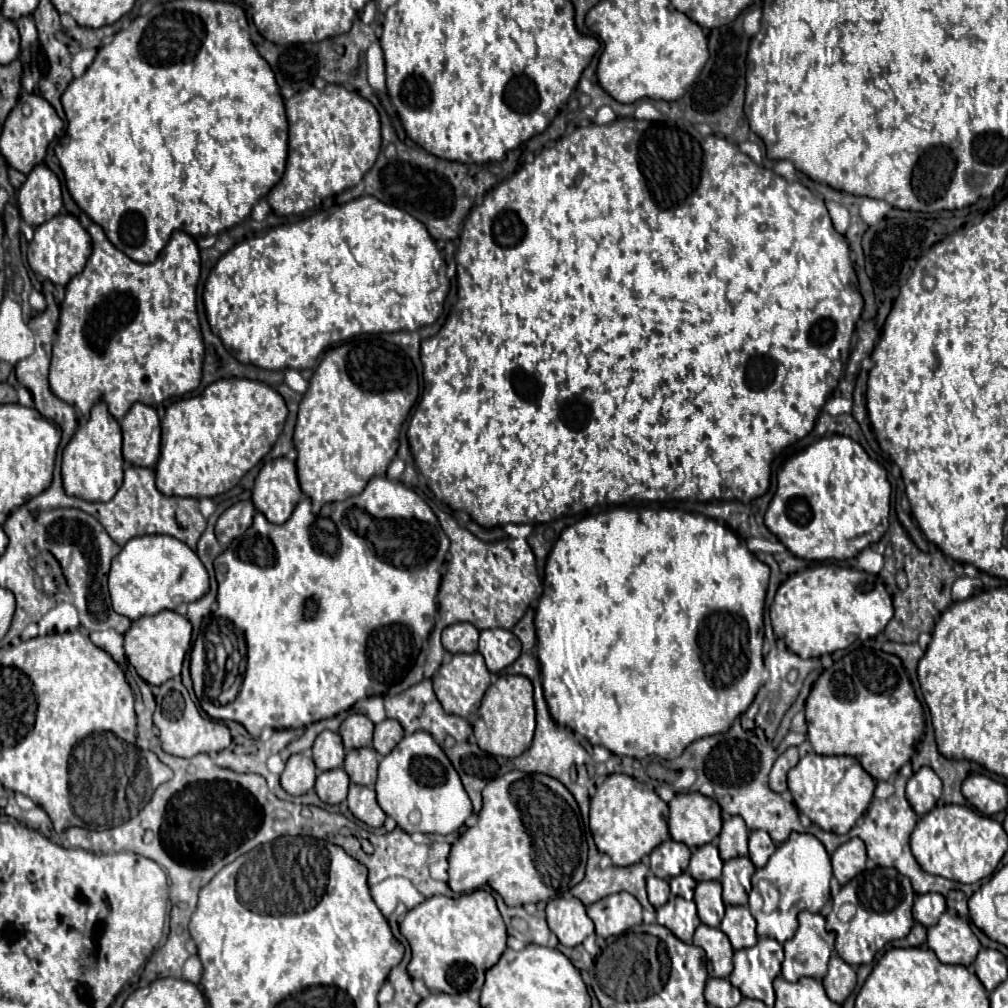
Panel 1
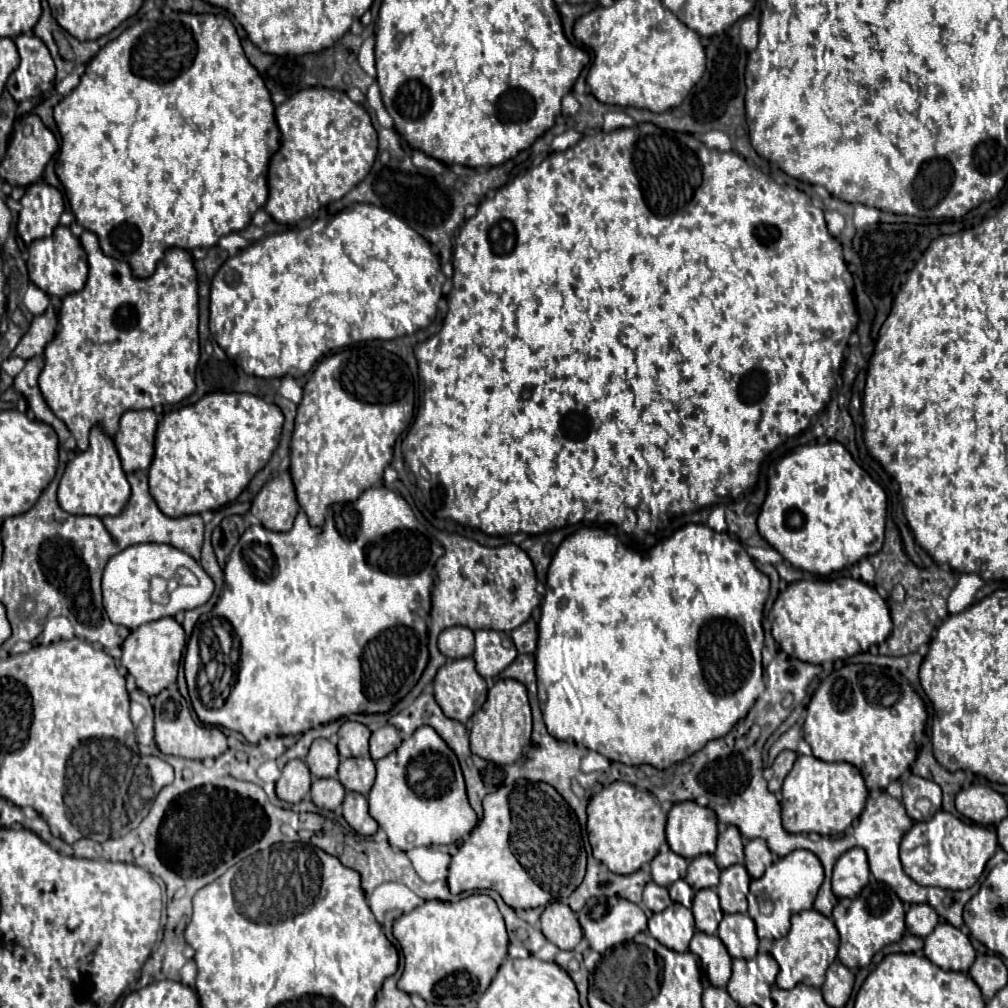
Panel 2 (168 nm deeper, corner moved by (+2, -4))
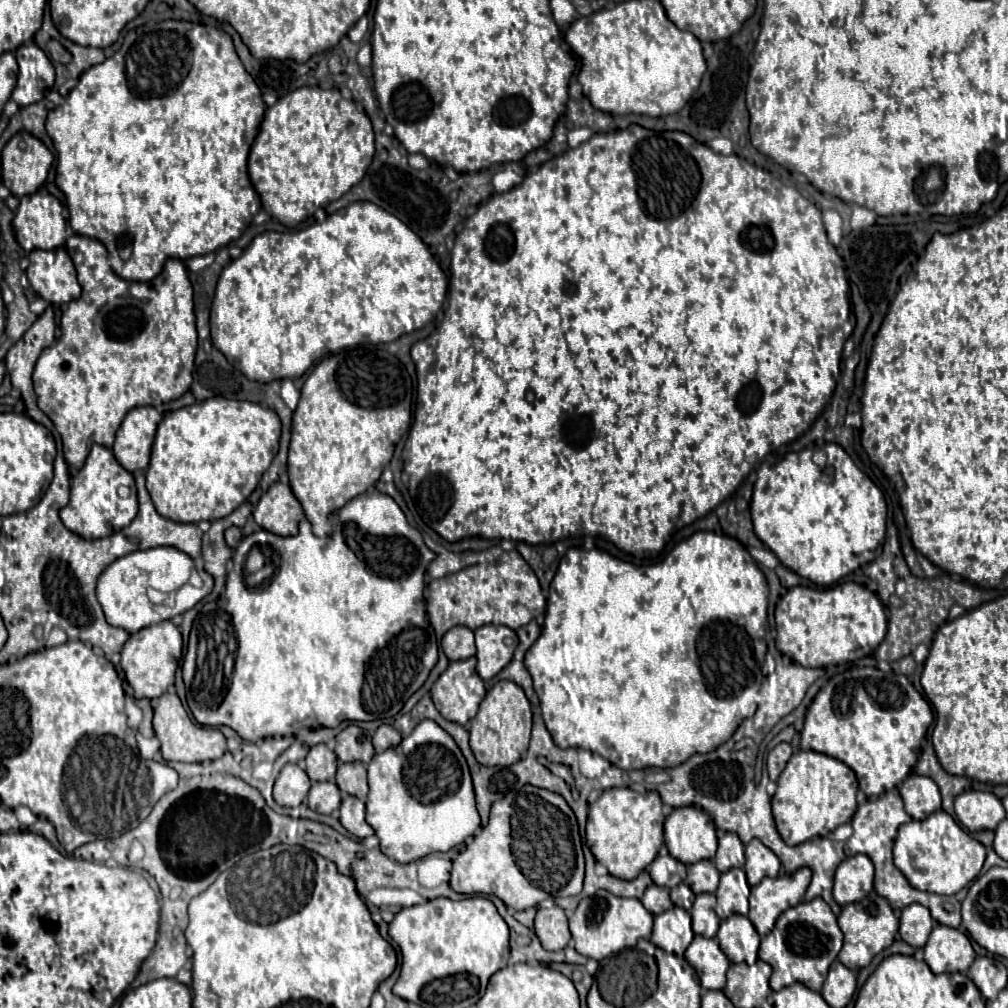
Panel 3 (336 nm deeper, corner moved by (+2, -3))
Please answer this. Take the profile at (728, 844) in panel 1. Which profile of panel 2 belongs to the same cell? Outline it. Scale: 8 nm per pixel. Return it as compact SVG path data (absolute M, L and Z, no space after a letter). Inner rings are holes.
M727 826L725 832L719 834L717 850L715 850L715 862L723 870L731 864L743 864L743 838L741 832L735 826Z

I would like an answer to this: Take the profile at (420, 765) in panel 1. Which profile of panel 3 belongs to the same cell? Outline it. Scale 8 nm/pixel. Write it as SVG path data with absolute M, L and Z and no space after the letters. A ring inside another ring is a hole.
M431 719L421 721L411 735L403 737L397 747L387 749L385 753L377 753L367 765L367 777L369 795L366 800L365 820L375 829L375 835L381 841L381 851L399 863L411 863L437 851L445 853L461 845L481 825L467 761L453 737L449 737L449 733L445 733Z

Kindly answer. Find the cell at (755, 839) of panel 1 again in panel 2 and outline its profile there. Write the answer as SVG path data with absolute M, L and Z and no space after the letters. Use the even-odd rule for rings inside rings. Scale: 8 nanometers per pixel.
M753 838L745 846L745 868L751 874L751 878L761 878L765 868L773 862L773 854L765 840Z

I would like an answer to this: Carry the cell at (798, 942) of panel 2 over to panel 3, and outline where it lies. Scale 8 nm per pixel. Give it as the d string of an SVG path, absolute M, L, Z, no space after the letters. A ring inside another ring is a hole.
M821 897L813 901L801 901L795 907L789 907L777 919L773 931L761 939L759 959L773 967L771 989L779 991L793 983L803 983L813 991L819 991L829 965L837 959L843 945L843 933L837 925L837 917L831 907L821 901Z

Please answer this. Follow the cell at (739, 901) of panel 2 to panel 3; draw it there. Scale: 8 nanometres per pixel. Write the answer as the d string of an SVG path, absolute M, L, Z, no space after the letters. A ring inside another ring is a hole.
M729 869L721 875L717 889L717 911L721 919L727 919L735 913L747 915L749 911L749 883L743 869Z

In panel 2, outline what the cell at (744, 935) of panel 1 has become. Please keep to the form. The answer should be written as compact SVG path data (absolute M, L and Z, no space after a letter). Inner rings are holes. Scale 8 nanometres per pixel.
M725 914L717 934L731 958L753 958L757 954L759 938L755 934L755 922L747 914Z

